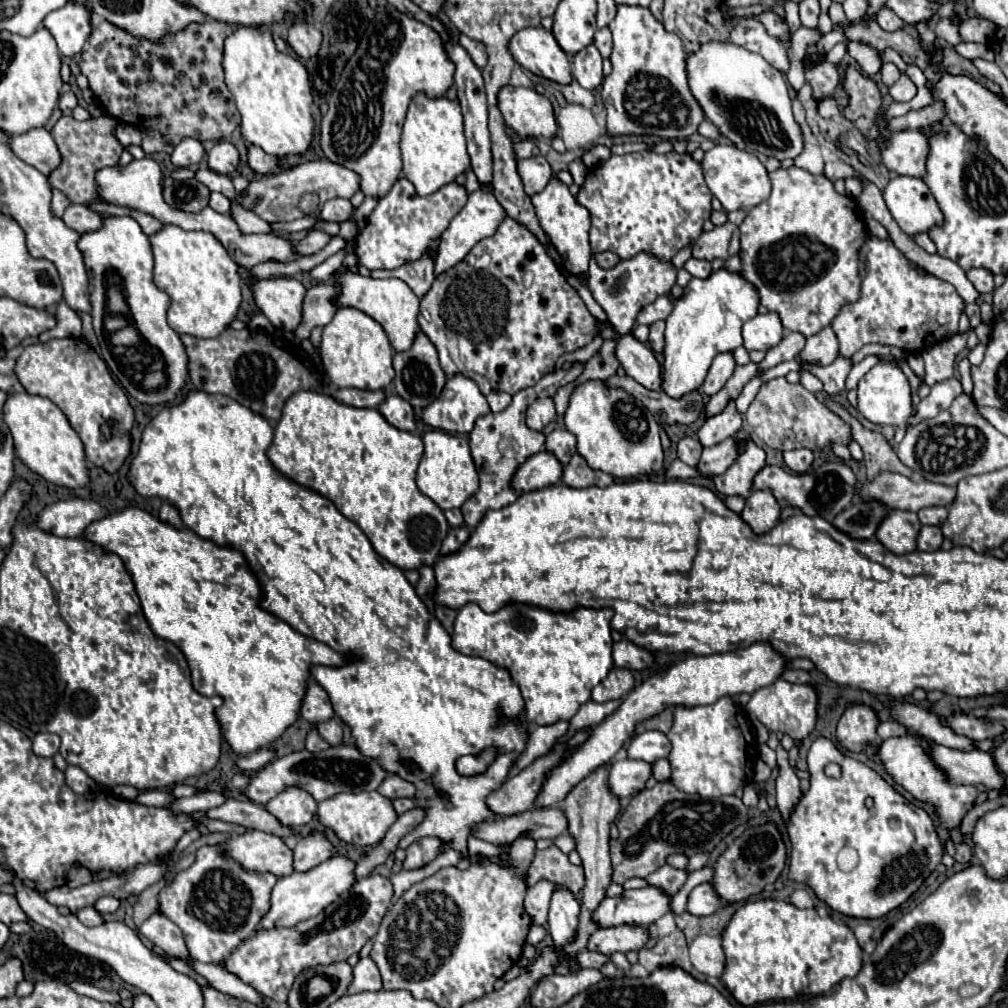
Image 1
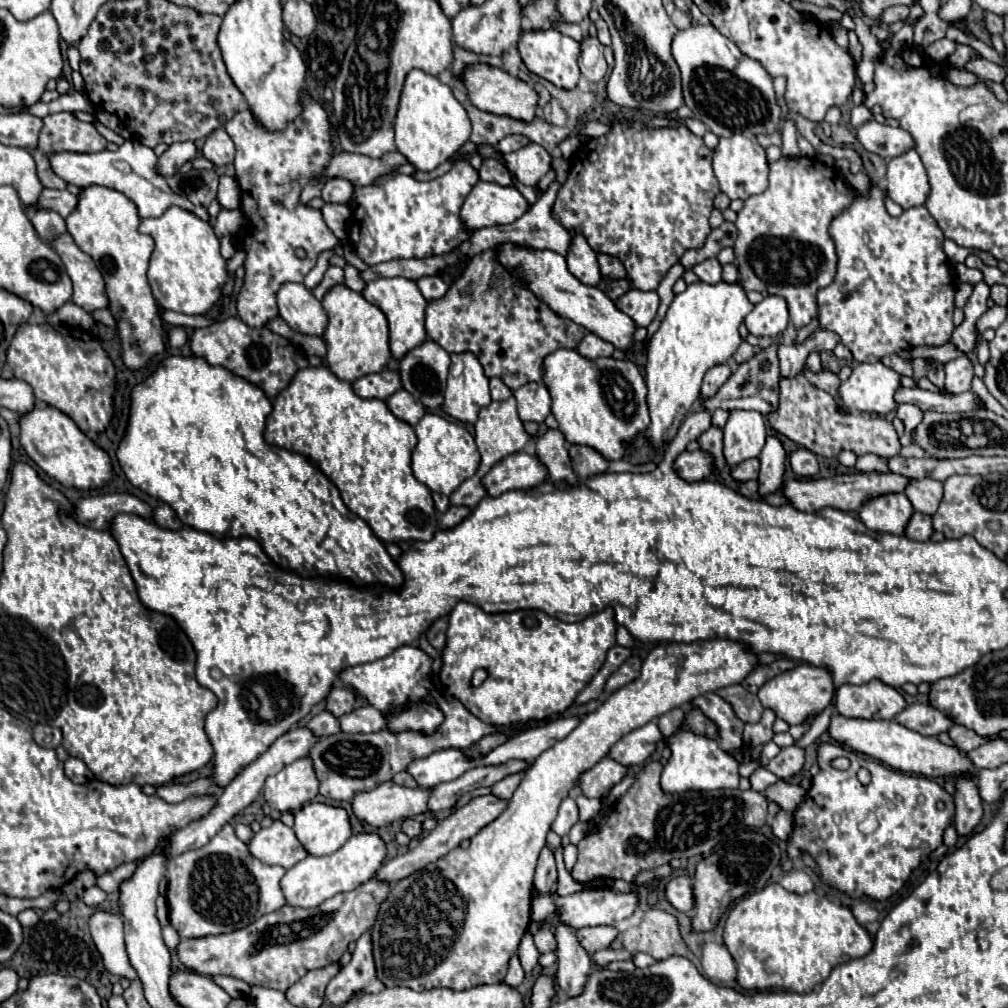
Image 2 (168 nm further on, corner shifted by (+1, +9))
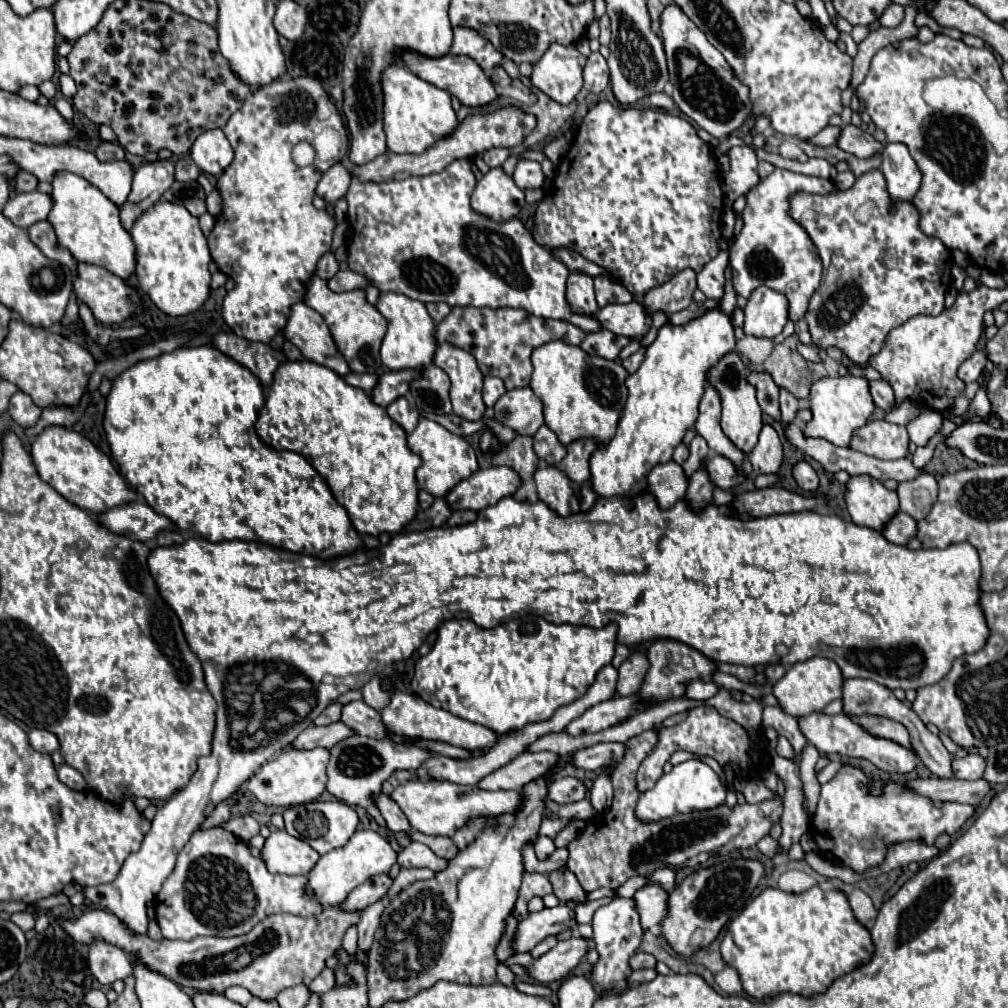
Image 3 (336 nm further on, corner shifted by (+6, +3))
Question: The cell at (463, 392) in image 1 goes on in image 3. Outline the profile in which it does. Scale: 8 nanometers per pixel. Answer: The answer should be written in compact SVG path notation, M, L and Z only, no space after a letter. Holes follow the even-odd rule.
M443 342L439 344L433 362L451 378L453 414L473 422L481 420L485 414L485 404L481 400L483 374L477 368L473 354Z

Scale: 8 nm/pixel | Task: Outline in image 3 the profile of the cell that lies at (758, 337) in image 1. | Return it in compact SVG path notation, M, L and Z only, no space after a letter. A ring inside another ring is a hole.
M759 286L751 292L745 306L745 334L757 338L775 338L789 320L789 302L785 294Z

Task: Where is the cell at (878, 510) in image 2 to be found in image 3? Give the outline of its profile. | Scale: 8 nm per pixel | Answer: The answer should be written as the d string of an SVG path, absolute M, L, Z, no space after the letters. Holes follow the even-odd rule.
M867 474L851 476L845 490L845 504L853 522L871 530L881 530L899 510L897 494Z

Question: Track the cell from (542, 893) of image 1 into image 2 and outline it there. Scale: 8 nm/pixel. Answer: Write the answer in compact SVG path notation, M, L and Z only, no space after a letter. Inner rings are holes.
M544 846L538 858L536 874L534 874L534 892L538 896L548 896L556 888L556 864L554 864L554 852Z

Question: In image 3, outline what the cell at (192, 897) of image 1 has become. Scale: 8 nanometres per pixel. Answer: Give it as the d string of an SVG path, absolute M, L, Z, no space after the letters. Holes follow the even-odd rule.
M199 828L177 854L171 876L163 882L155 900L157 924L163 938L193 940L197 936L243 936L263 918L289 912L297 916L315 916L325 908L315 894L305 892L305 876L271 874L261 858L255 858L249 846L223 828Z

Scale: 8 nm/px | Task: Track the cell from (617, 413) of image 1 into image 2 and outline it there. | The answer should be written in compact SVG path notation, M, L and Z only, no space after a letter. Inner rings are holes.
M560 348L544 360L544 382L552 396L552 414L570 444L590 446L608 460L622 460L632 454L636 440L650 424L646 384L630 360L596 358L586 360L576 350Z

